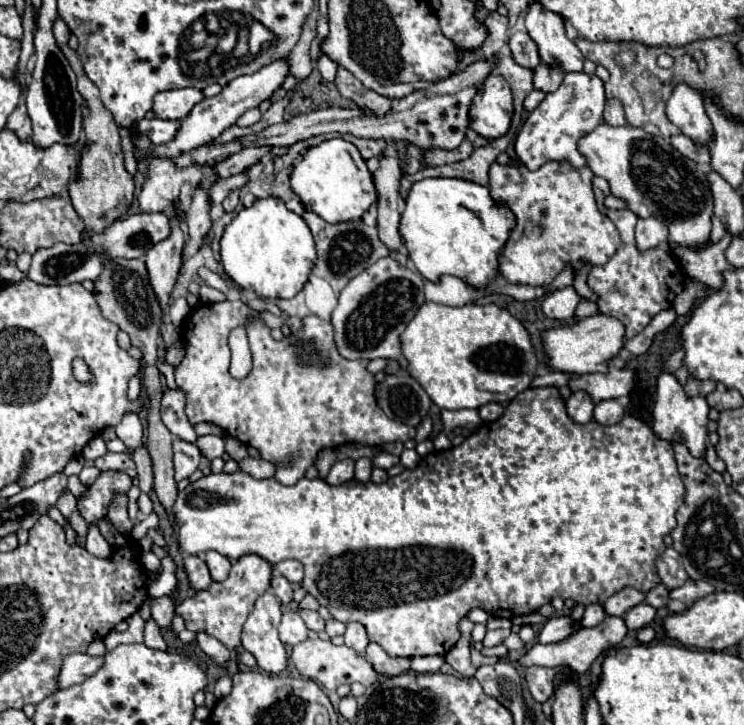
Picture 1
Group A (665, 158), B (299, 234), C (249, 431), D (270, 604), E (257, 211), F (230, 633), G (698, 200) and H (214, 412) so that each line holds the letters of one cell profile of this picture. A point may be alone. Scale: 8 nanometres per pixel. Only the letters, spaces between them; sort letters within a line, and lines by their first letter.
A G
B E
C H
D
F

